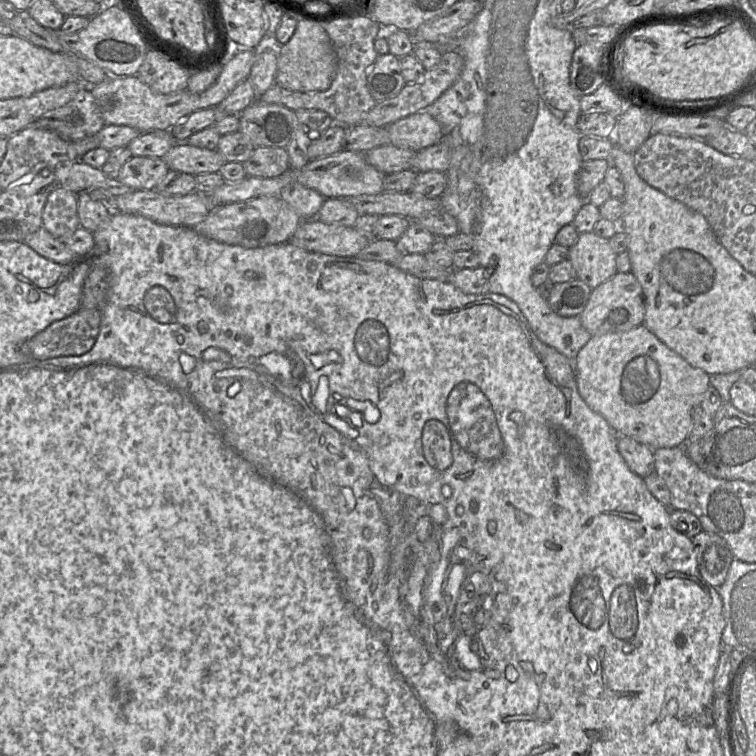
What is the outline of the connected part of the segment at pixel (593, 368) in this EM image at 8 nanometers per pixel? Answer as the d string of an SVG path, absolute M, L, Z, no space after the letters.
M644 324L622 332L592 336L573 360L578 391L619 436L629 436L653 450L684 447L692 408L710 385L710 375L693 367Z

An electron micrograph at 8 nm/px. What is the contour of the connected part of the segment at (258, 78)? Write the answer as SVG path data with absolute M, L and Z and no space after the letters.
M265 33L265 36L254 48L255 61L247 79L255 89L257 98L275 84L277 45L275 34L274 37L267 37Z

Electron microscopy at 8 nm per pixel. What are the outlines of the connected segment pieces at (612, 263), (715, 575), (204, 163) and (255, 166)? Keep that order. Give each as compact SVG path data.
M584 232L569 248L568 260L576 271L576 278L593 289L618 272L617 256L609 239L593 232Z
M704 530L691 540L702 579L715 588L720 587L734 559L729 545L717 534Z
M187 141L176 143L163 157L169 170L197 176L205 173L217 173L226 163L217 150L209 150L190 145Z
M256 147L251 157L242 164L247 176L259 178L278 177L290 168L288 152L281 147Z

